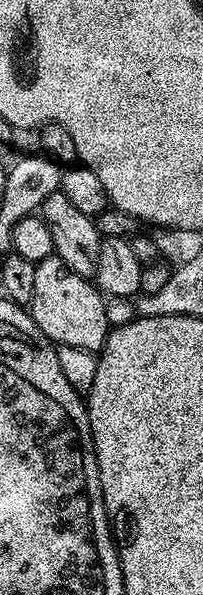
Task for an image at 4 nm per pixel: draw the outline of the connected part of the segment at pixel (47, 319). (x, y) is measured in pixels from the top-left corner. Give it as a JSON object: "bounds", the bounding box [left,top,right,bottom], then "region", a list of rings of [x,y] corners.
{"bounds":[27,254,111,353],"region":[[[56,254],[47,257],[46,260],[41,260],[36,265],[35,298],[31,298],[27,306],[29,317],[33,319],[35,326],[39,326],[39,330],[43,330],[45,337],[53,341],[54,345],[75,346],[79,350],[100,353],[111,331],[111,323],[109,324],[109,316],[105,313],[104,302],[106,301],[96,283],[92,279],[75,274],[75,270],[67,267]]]}

